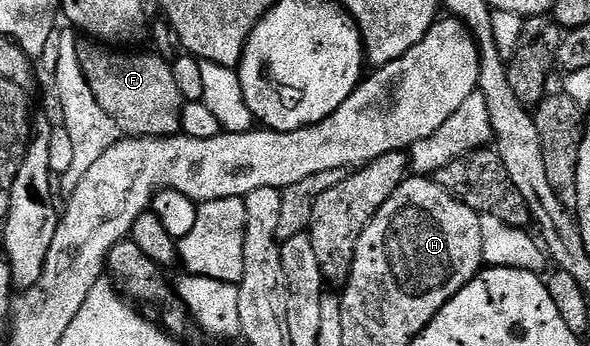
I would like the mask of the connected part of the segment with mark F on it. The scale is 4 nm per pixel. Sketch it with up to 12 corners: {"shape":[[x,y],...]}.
{"shape":[[81,41],[79,65],[121,135],[177,135],[171,63]]}

